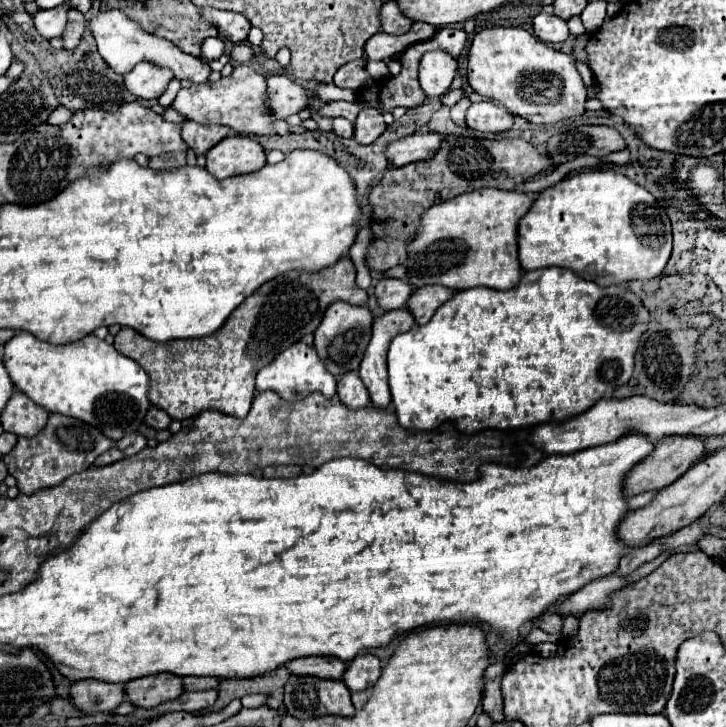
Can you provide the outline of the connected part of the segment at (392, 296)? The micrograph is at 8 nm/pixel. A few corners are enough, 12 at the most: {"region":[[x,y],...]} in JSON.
{"region":[[388,277],[376,285],[384,311],[406,307],[412,285]]}

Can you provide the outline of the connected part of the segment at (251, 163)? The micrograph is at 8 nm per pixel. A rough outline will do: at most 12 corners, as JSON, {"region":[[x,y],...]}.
{"region":[[226,137],[206,153],[216,179],[254,173],[266,165],[258,141]]}

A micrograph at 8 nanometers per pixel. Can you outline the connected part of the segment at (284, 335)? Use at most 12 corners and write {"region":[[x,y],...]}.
{"region":[[350,257],[264,283],[210,337],[114,347],[172,419],[244,419],[256,373],[366,305]]}

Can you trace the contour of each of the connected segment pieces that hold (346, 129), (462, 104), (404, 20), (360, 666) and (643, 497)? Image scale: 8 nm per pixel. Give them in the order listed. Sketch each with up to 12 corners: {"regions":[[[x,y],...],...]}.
{"regions":[[[336,117],[332,131],[340,137],[352,137],[354,125]],[[462,97],[450,111],[452,121],[464,125],[464,113],[470,99]],[[396,1],[382,5],[382,31],[400,35],[414,23]],[[368,653],[348,663],[342,681],[362,691],[380,677],[380,659]],[[650,491],[628,499],[628,510],[649,503],[658,491]]]}

